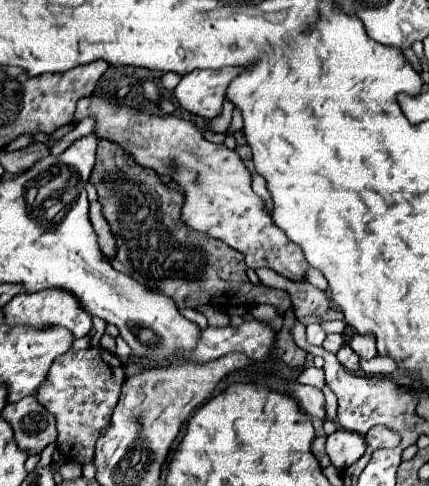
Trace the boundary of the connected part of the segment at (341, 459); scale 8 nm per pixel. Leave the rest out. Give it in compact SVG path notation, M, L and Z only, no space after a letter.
M337 429L327 437L327 455L337 469L353 465L365 453L365 437L353 431Z

